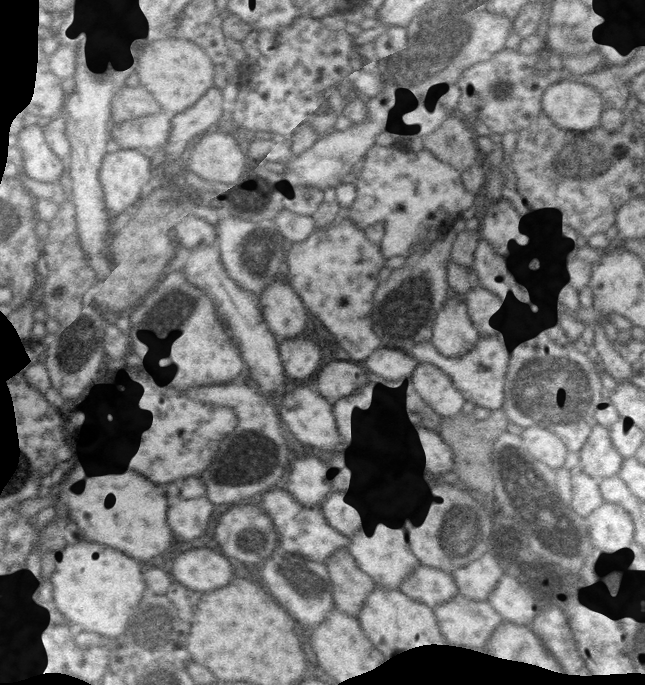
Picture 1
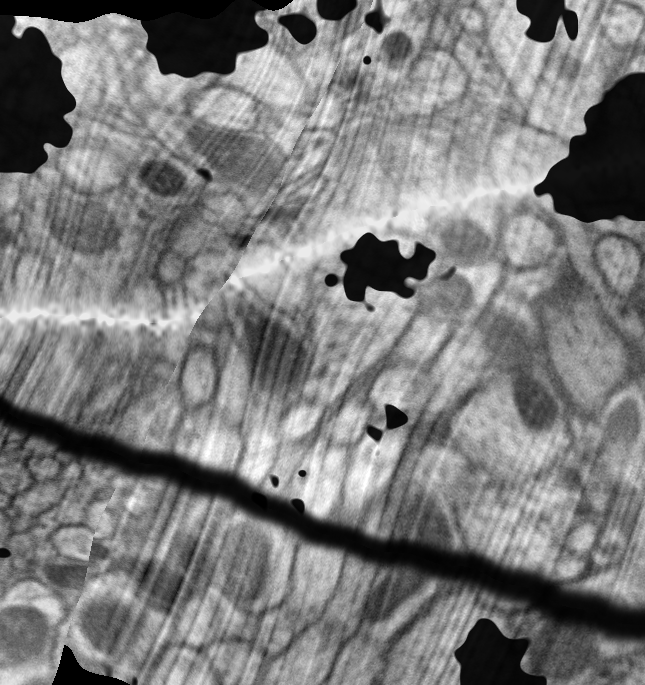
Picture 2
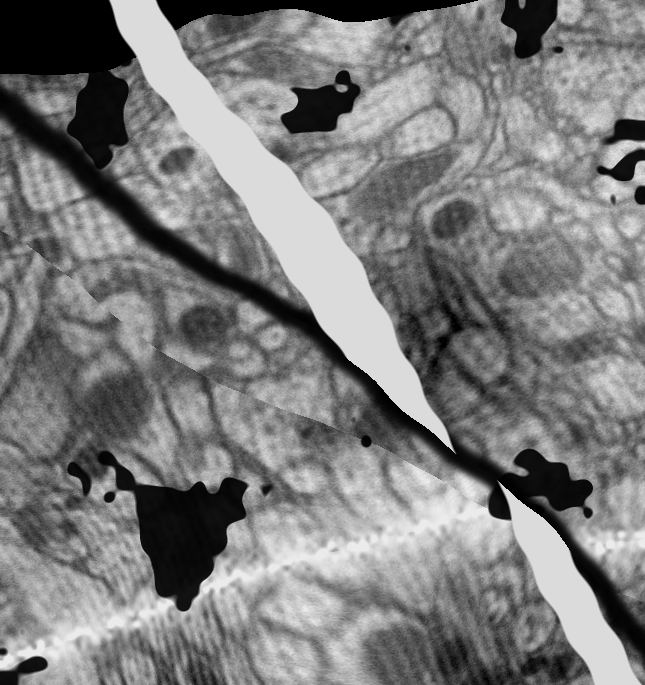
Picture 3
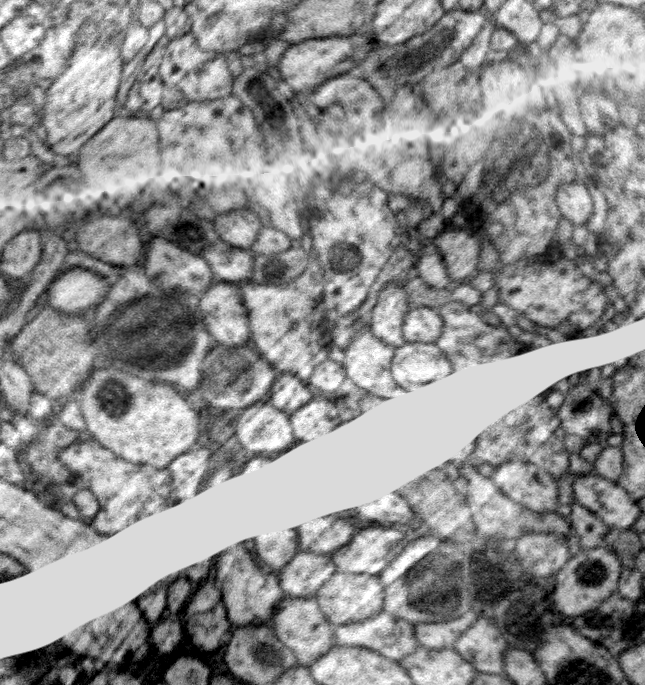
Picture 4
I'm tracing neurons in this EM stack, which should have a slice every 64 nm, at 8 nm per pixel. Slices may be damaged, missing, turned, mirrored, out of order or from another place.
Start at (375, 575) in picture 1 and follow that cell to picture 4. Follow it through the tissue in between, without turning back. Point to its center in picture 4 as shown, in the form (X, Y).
(349, 598)

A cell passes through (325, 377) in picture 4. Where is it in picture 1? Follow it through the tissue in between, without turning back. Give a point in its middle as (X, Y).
(390, 364)

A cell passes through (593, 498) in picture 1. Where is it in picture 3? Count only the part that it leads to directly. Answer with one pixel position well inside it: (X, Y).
(509, 576)

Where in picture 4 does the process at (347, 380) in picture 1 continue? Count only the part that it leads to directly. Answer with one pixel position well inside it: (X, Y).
(287, 393)

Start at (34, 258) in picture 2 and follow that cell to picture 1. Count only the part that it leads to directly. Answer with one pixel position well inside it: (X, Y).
(636, 218)

